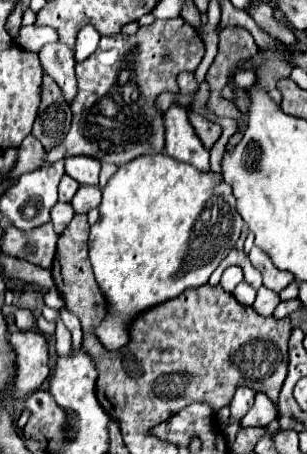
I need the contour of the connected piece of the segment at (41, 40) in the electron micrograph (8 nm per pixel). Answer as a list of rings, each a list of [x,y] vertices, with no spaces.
[[[23,26],[19,30],[17,41],[23,49],[38,53],[43,45],[58,41],[58,34],[48,26]]]

